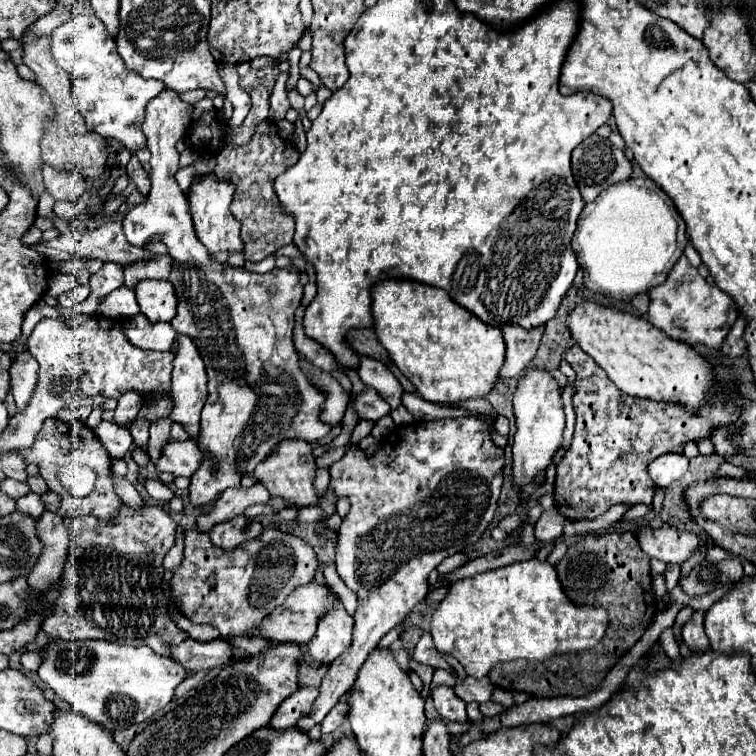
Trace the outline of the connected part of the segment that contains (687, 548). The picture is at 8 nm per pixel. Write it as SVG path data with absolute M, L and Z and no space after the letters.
M663 524L661 528L639 526L633 530L633 534L637 536L639 546L643 548L645 554L669 564L681 564L683 560L687 560L703 540L693 532L673 528L667 524Z

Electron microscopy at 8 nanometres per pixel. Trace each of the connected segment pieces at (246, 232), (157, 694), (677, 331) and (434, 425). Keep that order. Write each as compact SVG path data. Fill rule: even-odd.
M271 120L259 124L249 144L245 146L225 144L221 152L217 154L217 168L213 174L237 186L237 192L231 204L231 214L241 224L241 240L245 244L245 258L251 262L267 258L269 254L291 244L293 240L293 220L291 216L281 212L275 190L273 190L273 180L281 172L291 168L295 160L299 160L299 152L295 150L291 142L279 136L277 126Z
M55 640L49 642L47 654L37 674L61 700L69 702L85 718L115 732L115 730L125 730L133 724L141 724L147 718L151 718L157 710L167 706L173 700L175 688L187 678L189 672L179 662L155 654L149 646L135 648L105 640Z
M685 254L671 268L667 280L649 290L647 320L667 336L683 340L687 344L705 344L707 348L719 348L737 316L739 312L733 298L701 278L697 268L689 264Z
M469 416L457 420L423 420L411 422L409 426L397 426L383 438L381 448L375 454L367 456L361 448L351 446L345 456L329 468L329 488L337 498L347 498L351 504L351 510L339 528L335 564L345 586L357 594L359 604L353 614L355 628L351 648L337 656L329 666L311 712L303 716L299 724L295 724L299 732L307 734L313 726L321 724L327 712L351 688L359 668L367 660L369 652L379 644L379 640L391 628L395 628L415 604L423 602L429 588L429 572L435 570L443 558L461 552L469 544L475 544L491 524L503 486L505 456L503 450L491 442L487 432L489 422L493 420L487 418L487 422L483 422Z

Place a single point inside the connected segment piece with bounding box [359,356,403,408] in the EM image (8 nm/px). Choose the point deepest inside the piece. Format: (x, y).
(373, 373)

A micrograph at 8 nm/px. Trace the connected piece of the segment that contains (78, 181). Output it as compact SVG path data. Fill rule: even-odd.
M43 164L43 178L45 178L45 188L53 194L55 200L75 202L87 186L83 174L71 170L57 170L49 164Z

